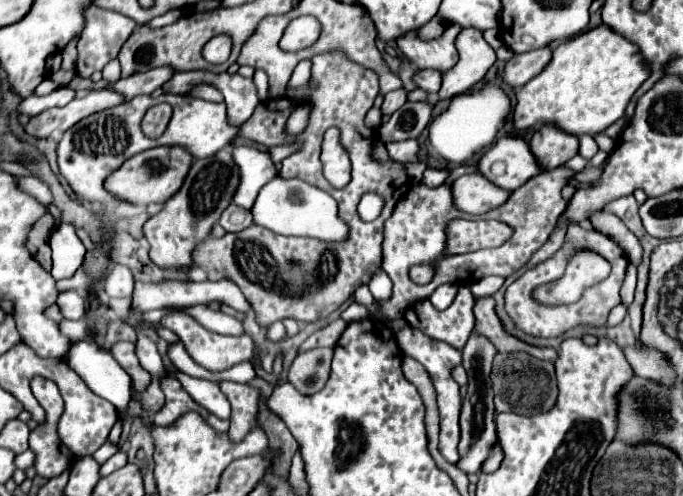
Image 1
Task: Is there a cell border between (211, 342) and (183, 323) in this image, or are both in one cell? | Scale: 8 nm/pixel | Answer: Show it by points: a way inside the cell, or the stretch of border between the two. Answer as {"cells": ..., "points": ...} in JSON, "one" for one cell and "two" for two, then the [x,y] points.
{"cells":"one","points":[[193,324]]}

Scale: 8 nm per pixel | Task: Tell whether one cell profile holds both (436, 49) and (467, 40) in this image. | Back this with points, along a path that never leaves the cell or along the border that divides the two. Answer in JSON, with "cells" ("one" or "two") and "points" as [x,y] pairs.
{"cells":"two","points":[[443,75],[459,62],[459,51],[455,48],[455,40],[462,28]]}

